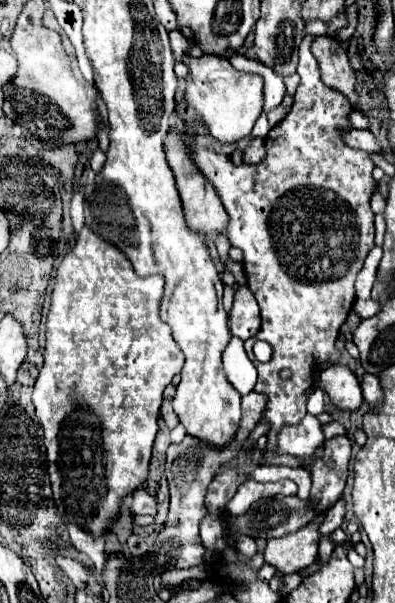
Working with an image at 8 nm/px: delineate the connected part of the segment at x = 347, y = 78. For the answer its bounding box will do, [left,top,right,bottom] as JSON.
[310,36,358,104]

